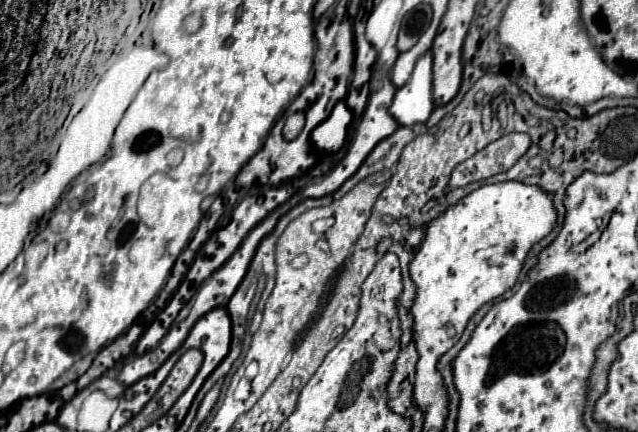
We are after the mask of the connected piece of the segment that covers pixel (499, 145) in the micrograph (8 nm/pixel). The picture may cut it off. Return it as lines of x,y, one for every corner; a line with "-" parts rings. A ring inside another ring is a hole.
508,133
500,137
452,171
448,191
508,171
528,151
530,145
532,141
526,133

